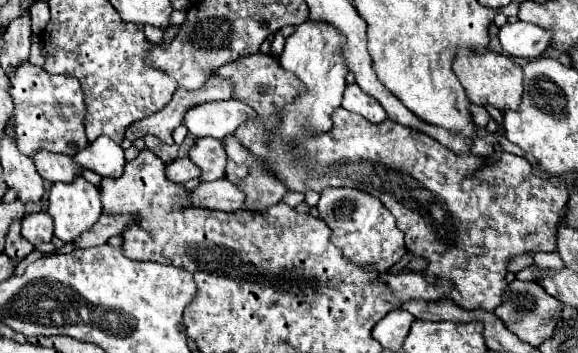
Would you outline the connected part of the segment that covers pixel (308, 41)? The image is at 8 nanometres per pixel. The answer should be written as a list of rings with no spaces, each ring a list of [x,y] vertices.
[[[312,20],[296,26],[296,30],[286,38],[284,52],[278,58],[280,66],[288,72],[294,72],[308,88],[306,94],[298,96],[292,104],[282,110],[282,124],[274,128],[276,134],[320,134],[332,128],[330,112],[336,110],[342,102],[342,92],[346,86],[348,66],[344,66],[344,36],[338,30],[324,26],[314,26]]]

